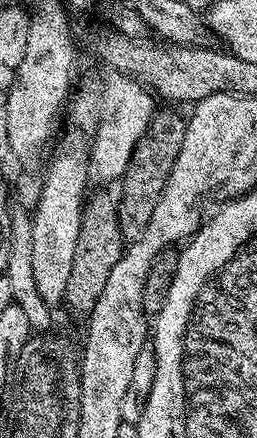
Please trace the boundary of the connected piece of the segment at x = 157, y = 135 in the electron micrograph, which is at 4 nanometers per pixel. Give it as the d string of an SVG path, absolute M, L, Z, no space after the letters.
M155 110L152 121L148 121L148 129L144 129L144 137L136 141L136 149L132 149L132 161L128 161L128 169L121 177L118 216L123 240L140 237L148 221L152 221L156 201L160 201L160 193L164 193L164 185L168 185L168 173L172 173L172 165L176 165L180 145L184 145L187 116L178 112L181 110L170 110L174 111Z

